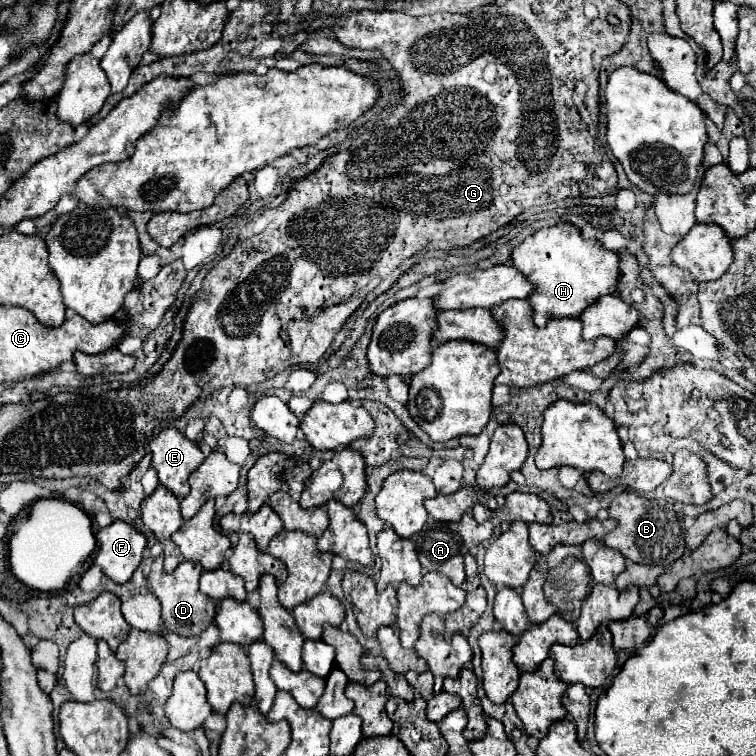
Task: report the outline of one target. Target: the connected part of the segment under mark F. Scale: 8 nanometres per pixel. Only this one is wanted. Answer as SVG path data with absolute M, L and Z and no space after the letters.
M114 520L110 526L96 534L98 550L94 564L116 584L124 584L132 578L142 560L146 538L122 520Z

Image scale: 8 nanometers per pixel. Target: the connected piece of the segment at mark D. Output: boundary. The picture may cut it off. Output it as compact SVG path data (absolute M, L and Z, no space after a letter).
M162 556L154 558L152 570L148 574L148 586L150 586L150 592L162 604L162 622L168 632L176 632L178 636L190 638L190 636L198 636L214 622L216 602L198 590L200 574L202 574L202 568L196 562L182 562L172 574L166 574L162 570Z

